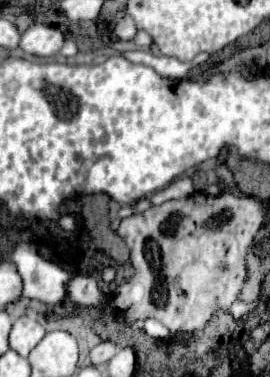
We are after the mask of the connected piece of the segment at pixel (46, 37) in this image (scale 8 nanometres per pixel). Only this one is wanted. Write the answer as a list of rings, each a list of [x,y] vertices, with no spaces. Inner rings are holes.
[[[34,23],[28,31],[22,33],[20,49],[36,57],[52,57],[60,51],[62,43],[64,43],[64,35],[60,29]]]

